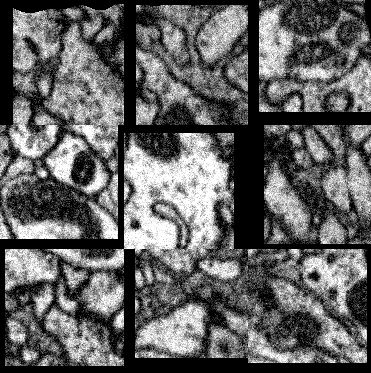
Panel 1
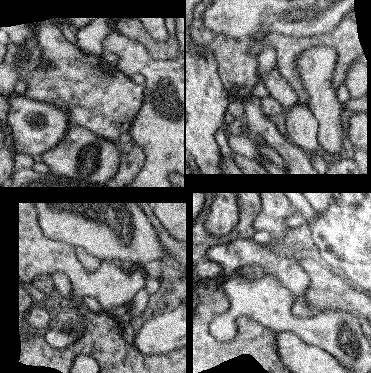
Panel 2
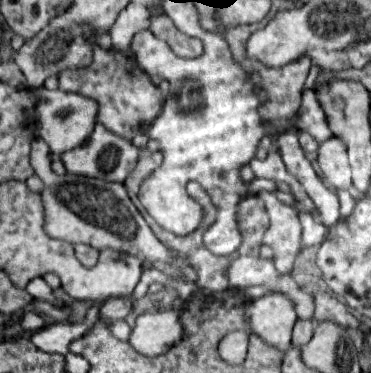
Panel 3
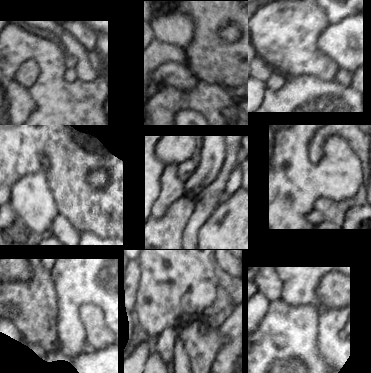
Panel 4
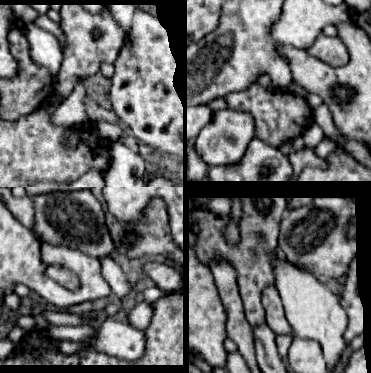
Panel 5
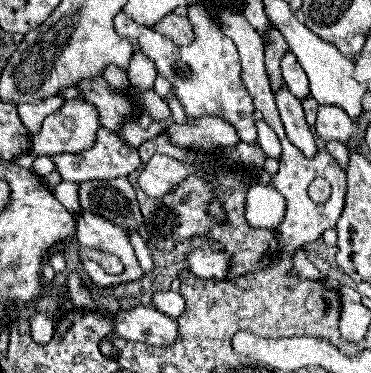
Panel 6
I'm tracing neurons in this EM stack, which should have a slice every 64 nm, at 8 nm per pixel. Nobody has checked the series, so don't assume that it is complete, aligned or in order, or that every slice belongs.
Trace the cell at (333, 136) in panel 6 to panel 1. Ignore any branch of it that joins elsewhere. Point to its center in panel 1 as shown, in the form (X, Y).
(335, 180)

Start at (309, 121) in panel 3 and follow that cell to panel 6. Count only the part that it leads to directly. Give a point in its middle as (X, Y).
(296, 79)

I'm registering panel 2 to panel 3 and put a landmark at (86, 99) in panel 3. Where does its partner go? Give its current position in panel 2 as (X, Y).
(60, 103)

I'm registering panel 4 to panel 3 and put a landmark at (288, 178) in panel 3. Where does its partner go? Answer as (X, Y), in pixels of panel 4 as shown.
(232, 146)

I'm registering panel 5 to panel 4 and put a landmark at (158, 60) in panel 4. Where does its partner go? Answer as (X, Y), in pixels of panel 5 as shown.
(65, 104)

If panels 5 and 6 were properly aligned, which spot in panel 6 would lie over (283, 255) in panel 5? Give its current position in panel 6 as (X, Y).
(302, 29)

